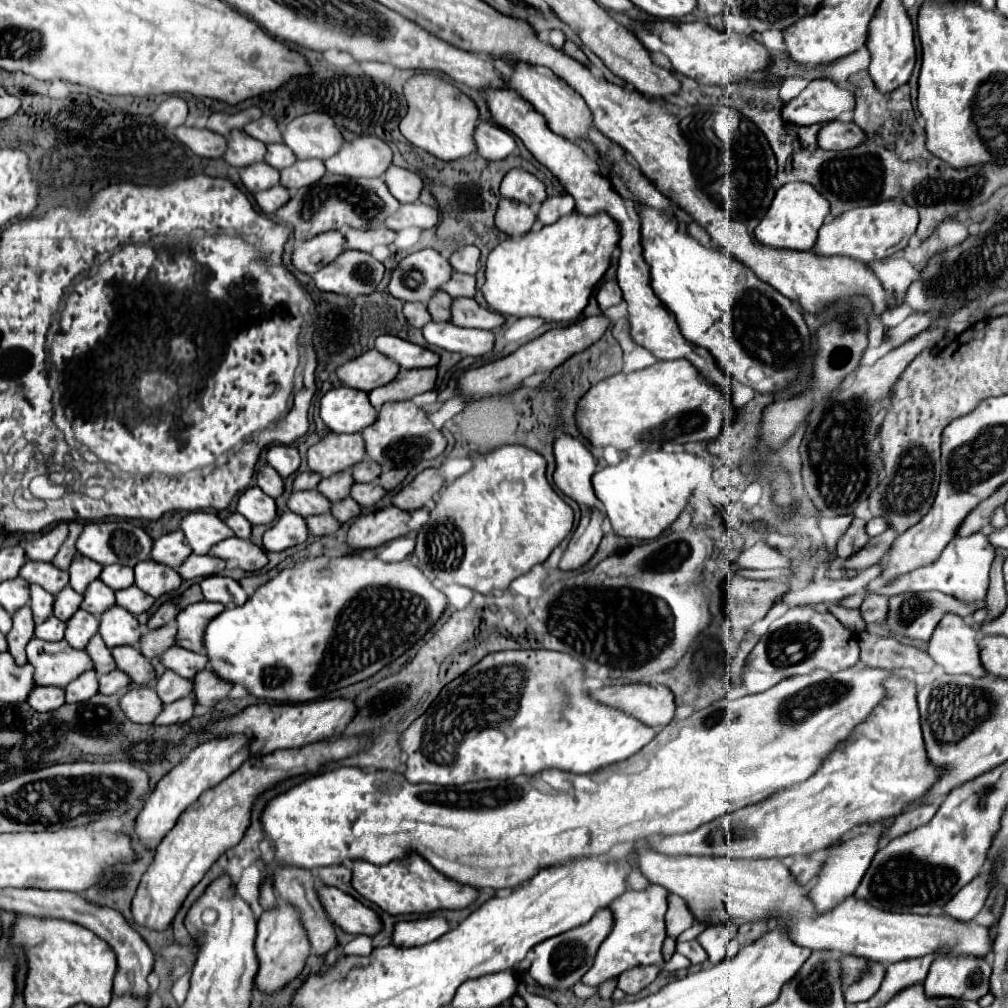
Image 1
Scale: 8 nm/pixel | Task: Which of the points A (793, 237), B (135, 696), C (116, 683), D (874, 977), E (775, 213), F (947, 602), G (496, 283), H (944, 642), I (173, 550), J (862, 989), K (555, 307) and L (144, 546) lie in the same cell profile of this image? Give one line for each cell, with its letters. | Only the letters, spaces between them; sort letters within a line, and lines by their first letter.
A E
B
C
D J
F
G K
H
I
L

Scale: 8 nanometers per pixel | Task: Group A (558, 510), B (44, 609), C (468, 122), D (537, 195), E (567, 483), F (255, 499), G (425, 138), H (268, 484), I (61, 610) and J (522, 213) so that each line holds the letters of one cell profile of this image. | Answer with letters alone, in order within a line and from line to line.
A
B
C G
D
E
F
H
I
J

